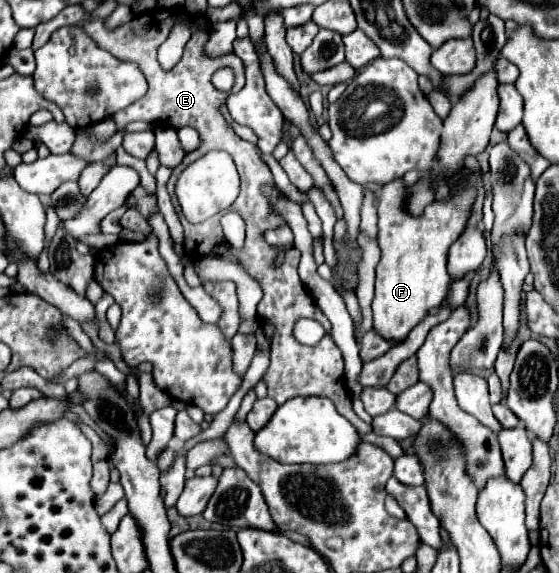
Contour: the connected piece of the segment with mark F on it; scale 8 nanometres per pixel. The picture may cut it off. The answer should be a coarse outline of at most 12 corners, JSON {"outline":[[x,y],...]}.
{"outline":[[475,189],[405,211],[379,193],[373,331],[403,343],[447,297]]}

